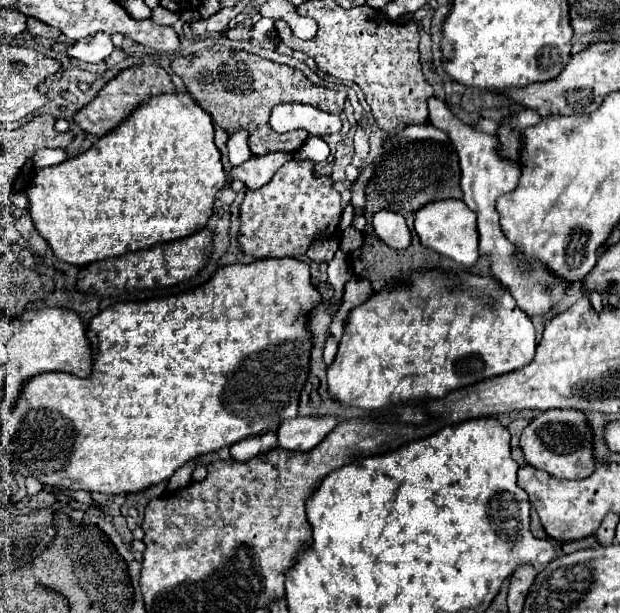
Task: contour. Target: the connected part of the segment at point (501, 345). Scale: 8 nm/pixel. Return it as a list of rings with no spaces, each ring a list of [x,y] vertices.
[[[420,272],[412,284],[374,292],[350,312],[338,354],[326,368],[328,396],[368,412],[388,410],[398,424],[422,424],[426,400],[514,372],[534,360],[534,350],[530,318],[494,278]]]

